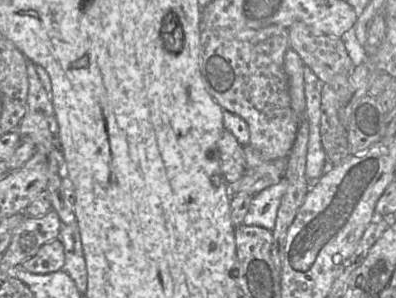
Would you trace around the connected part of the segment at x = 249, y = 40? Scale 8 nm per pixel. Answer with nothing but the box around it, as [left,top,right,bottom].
[200,25,299,159]

